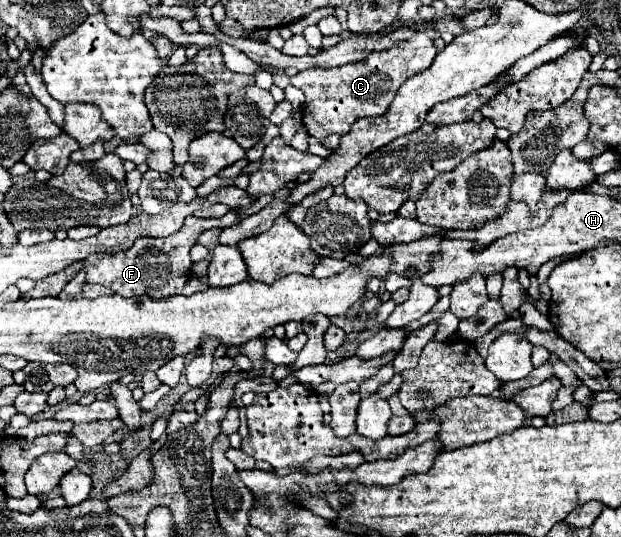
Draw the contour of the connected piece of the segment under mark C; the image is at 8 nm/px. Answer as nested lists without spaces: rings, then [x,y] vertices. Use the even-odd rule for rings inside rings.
[[[417,31],[415,37],[407,43],[403,41],[403,45],[397,45],[385,53],[371,53],[369,61],[357,61],[331,69],[307,69],[297,73],[295,77],[291,77],[291,83],[305,95],[303,125],[307,133],[323,141],[331,133],[349,133],[351,125],[357,119],[383,115],[389,109],[401,83],[411,75],[427,69],[433,63],[435,55],[437,49],[433,41],[425,33]]]

